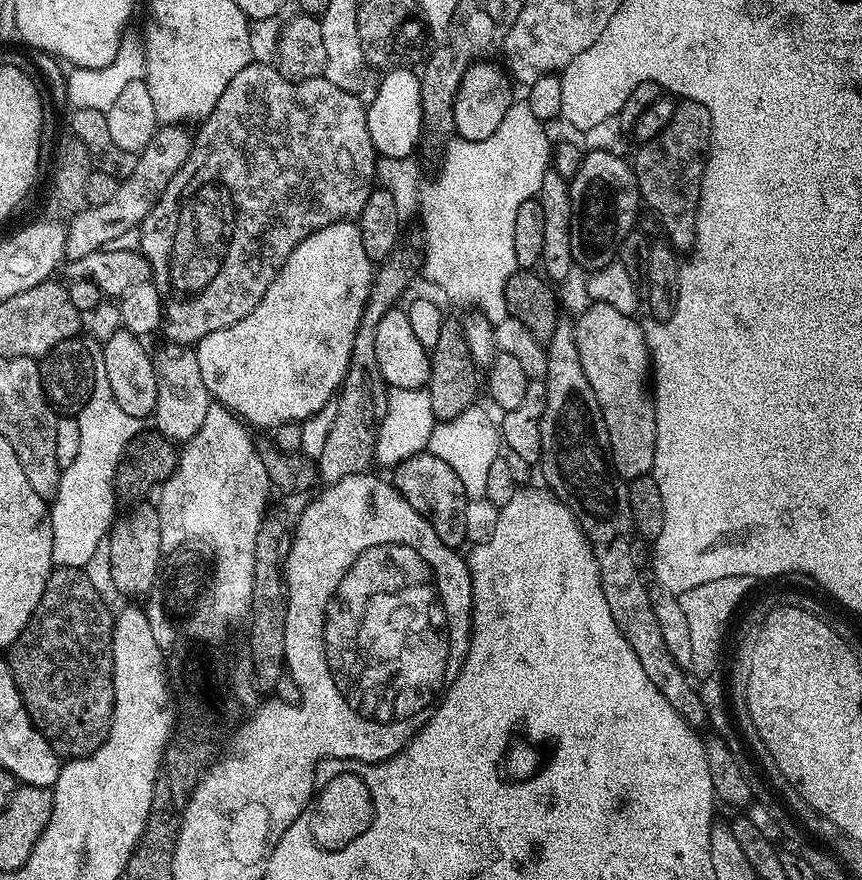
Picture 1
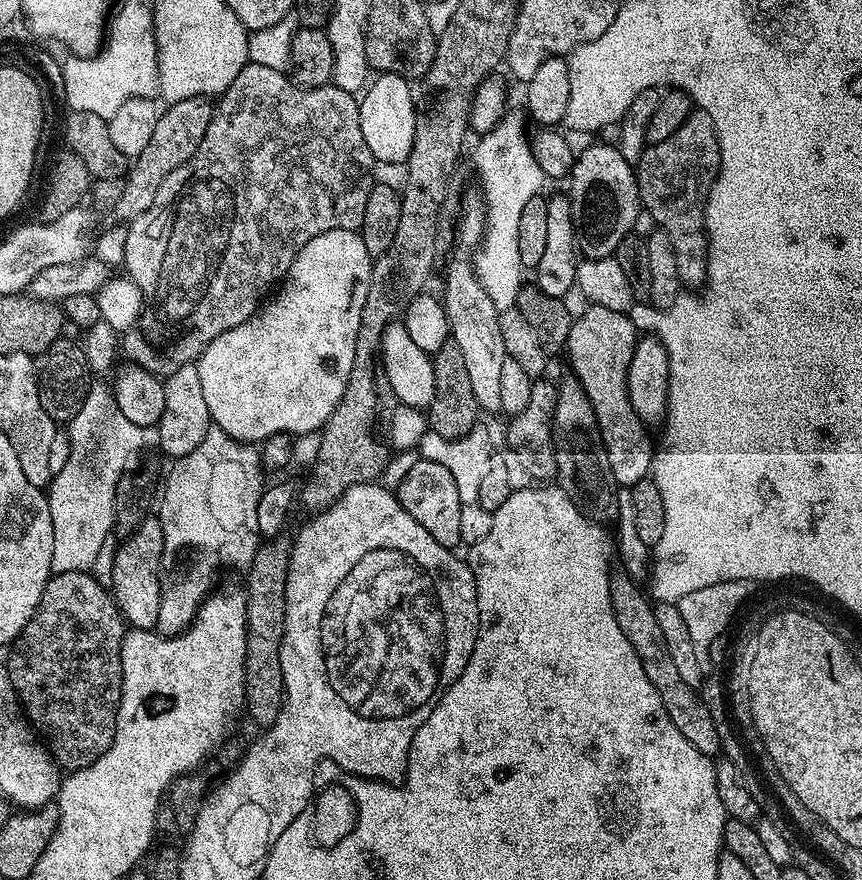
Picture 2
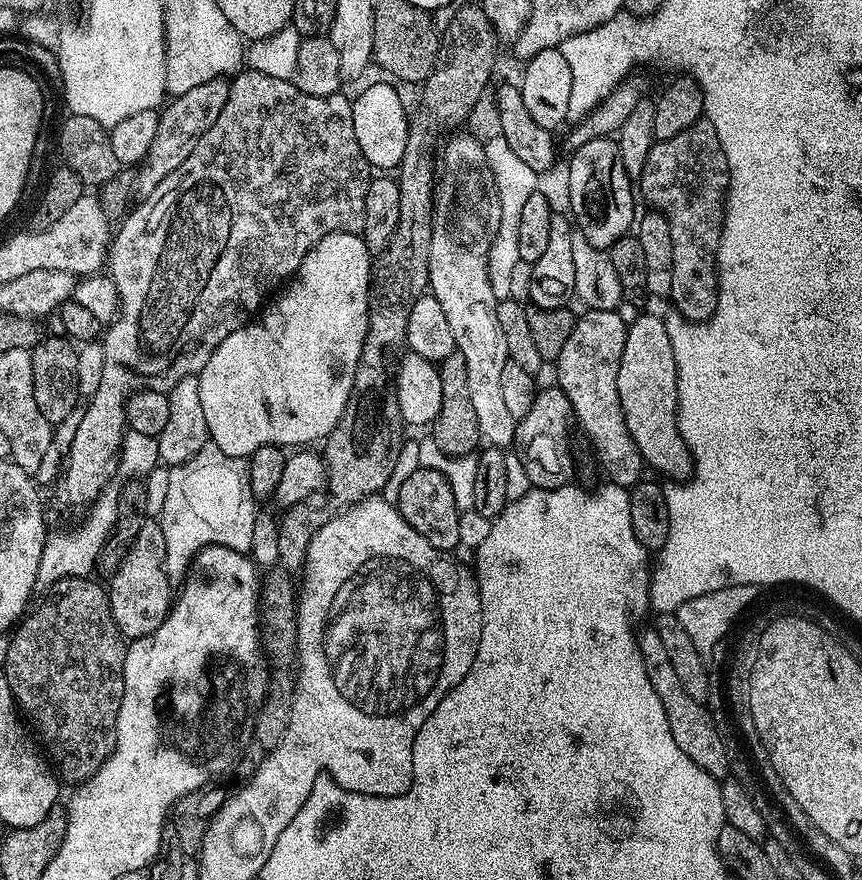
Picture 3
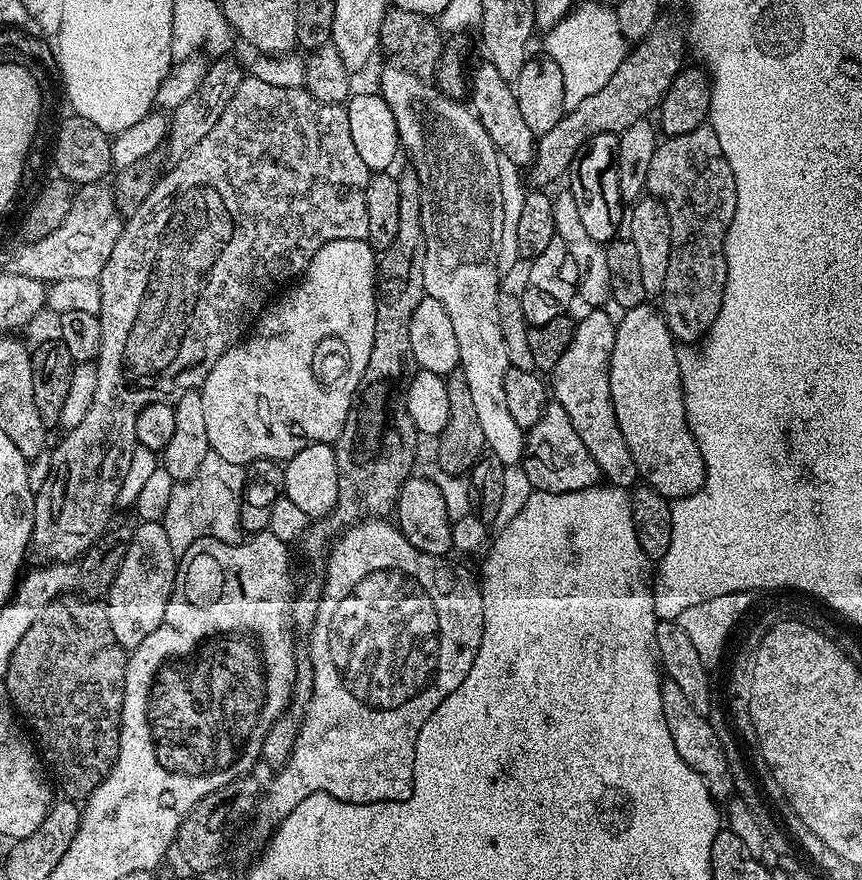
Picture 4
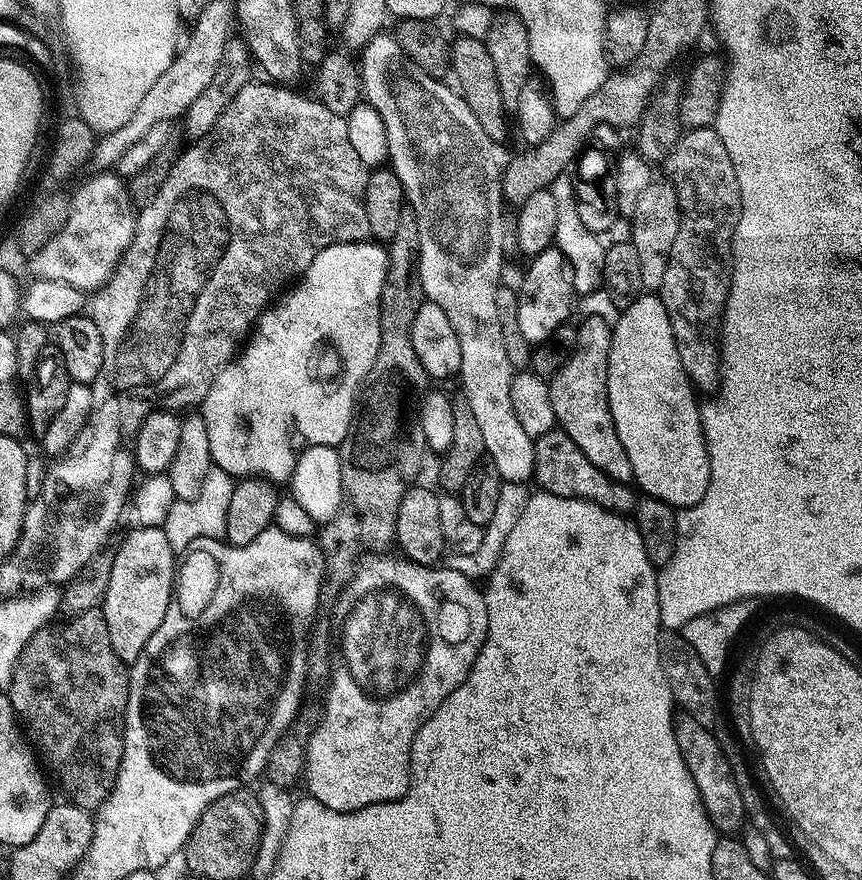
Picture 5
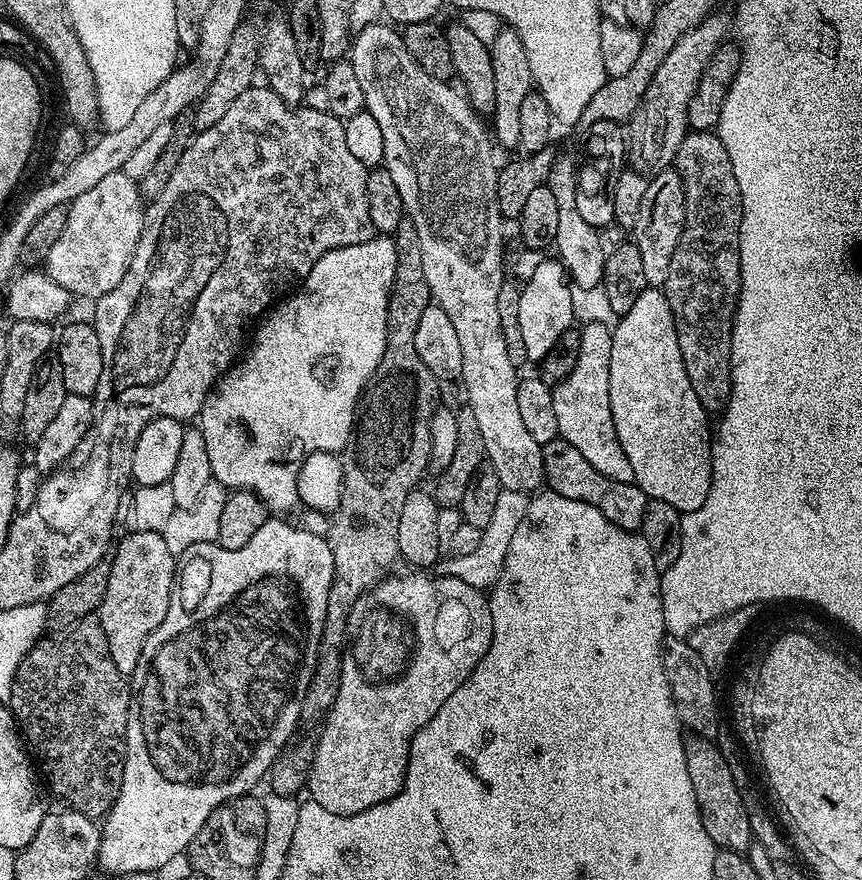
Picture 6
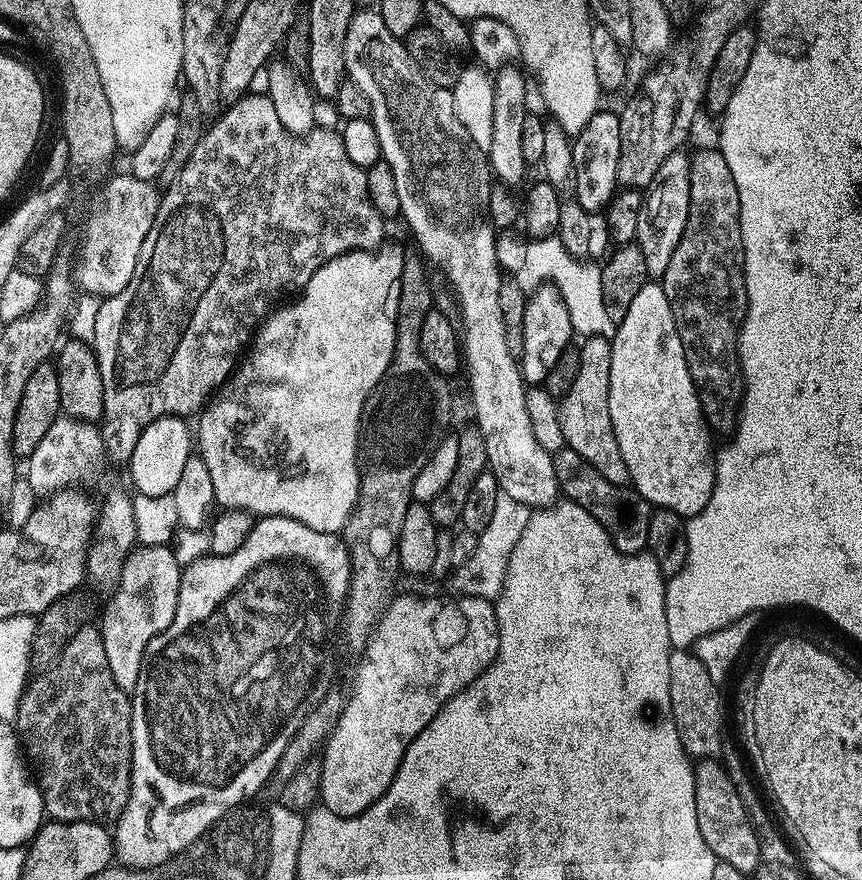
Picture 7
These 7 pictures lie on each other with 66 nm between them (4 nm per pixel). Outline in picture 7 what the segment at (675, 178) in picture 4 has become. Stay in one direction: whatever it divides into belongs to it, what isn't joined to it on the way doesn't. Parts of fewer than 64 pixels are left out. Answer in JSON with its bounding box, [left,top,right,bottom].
[662,147,748,434]

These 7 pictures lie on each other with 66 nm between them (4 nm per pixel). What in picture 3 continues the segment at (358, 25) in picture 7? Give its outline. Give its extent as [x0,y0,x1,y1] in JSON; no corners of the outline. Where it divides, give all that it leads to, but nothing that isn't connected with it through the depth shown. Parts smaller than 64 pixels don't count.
[428,131,517,450]

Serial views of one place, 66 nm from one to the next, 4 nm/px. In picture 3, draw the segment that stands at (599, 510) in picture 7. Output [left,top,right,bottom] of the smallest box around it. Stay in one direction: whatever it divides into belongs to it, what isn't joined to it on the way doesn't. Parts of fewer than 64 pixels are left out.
[514,387,574,488]

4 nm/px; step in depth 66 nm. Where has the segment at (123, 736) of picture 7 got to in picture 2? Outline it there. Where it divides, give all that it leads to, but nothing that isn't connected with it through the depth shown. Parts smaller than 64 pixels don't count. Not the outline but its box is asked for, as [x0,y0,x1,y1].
[6,571,126,770]

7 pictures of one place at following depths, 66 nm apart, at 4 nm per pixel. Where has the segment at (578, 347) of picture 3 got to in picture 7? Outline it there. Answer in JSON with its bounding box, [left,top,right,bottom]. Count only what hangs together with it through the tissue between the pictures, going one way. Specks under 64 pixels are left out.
[559,336,630,486]

